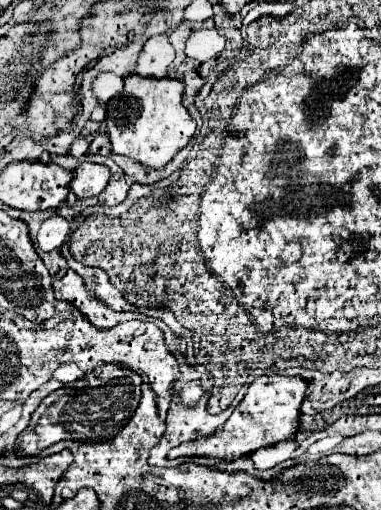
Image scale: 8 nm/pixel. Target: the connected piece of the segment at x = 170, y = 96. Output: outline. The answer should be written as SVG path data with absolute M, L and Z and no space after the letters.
M129 75L123 79L125 87L107 103L107 135L113 153L139 161L145 167L165 167L177 151L187 147L195 135L195 121L183 105L185 83L177 79L153 79Z

